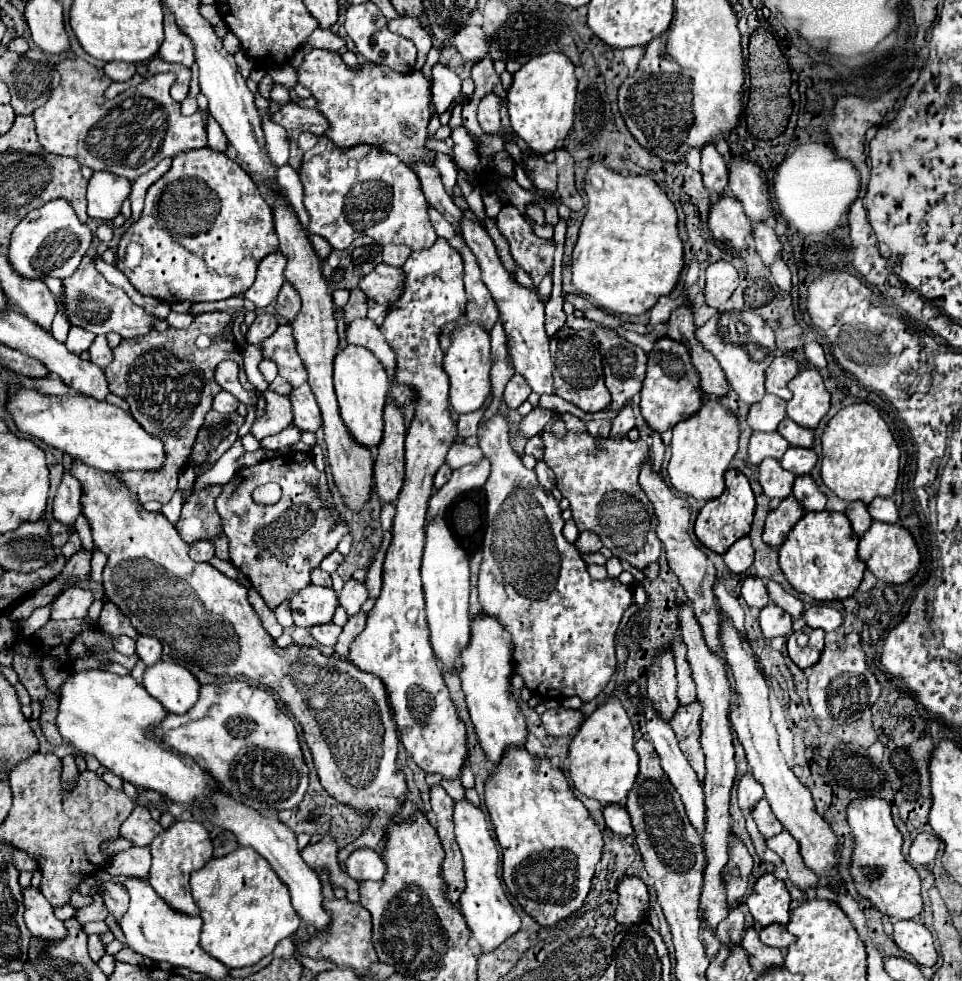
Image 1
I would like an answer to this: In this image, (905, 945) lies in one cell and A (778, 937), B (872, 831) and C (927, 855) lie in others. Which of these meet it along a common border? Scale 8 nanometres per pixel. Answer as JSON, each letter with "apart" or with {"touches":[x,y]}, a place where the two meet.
{"A":"apart","B":{"touches":[903,920]},"C":"apart"}

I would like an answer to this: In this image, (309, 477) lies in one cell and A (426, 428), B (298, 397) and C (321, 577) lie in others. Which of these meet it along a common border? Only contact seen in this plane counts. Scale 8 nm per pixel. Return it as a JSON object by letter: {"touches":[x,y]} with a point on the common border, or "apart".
{"A":"apart","B":"apart","C":{"touches":[310,573]}}

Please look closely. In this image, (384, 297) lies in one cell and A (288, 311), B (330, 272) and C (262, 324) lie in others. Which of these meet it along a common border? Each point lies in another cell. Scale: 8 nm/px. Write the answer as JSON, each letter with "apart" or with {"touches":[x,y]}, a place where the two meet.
{"A":"apart","B":{"touches":[368,273]},"C":"apart"}

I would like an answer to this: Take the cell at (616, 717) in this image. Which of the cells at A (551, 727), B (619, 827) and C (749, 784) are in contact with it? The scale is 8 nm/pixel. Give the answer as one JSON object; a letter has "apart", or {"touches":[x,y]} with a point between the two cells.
{"A":{"touches":[578,729]},"B":{"touches":[614,803]},"C":"apart"}

